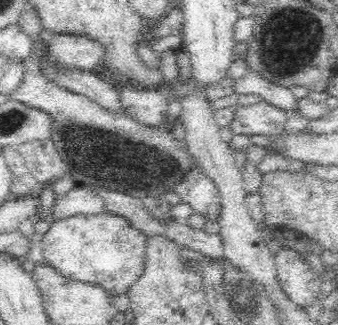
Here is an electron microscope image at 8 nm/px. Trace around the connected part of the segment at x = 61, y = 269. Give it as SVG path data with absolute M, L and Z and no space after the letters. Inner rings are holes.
M103 213L76 214L54 221L40 243L46 262L65 278L102 286L110 296L125 294L143 274L145 244L148 236L132 227L124 218Z

